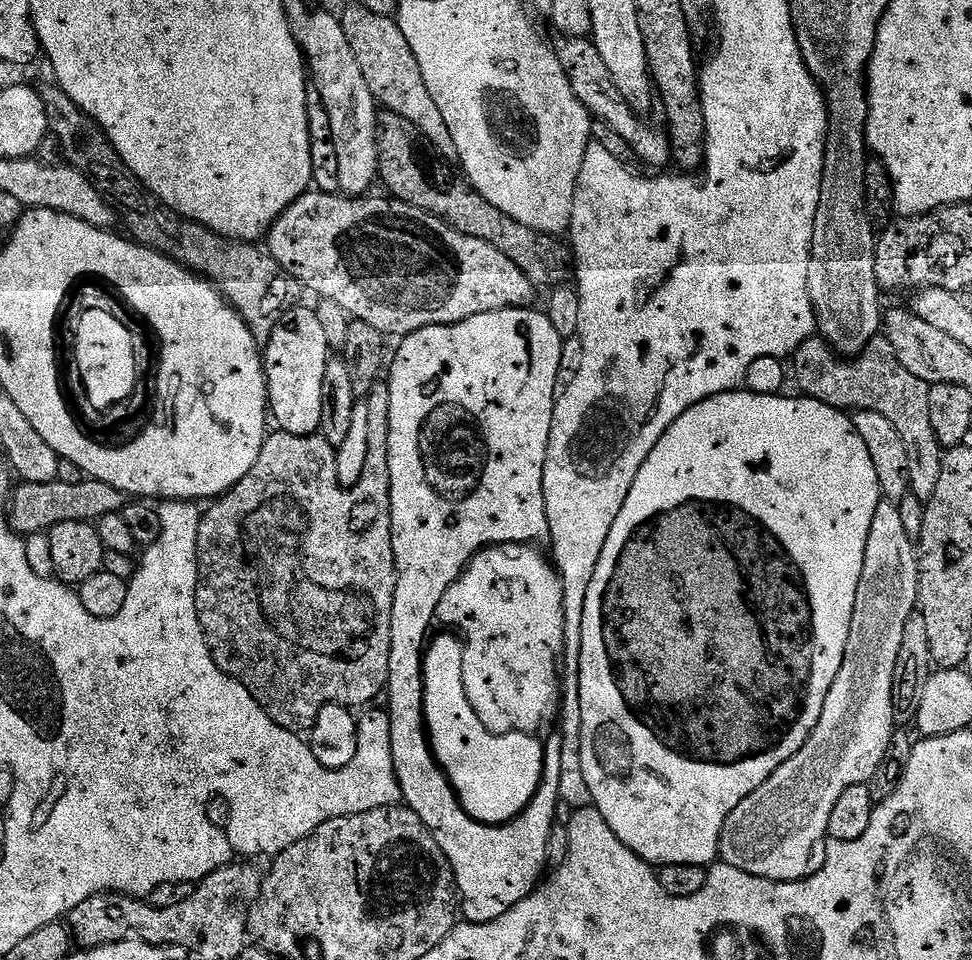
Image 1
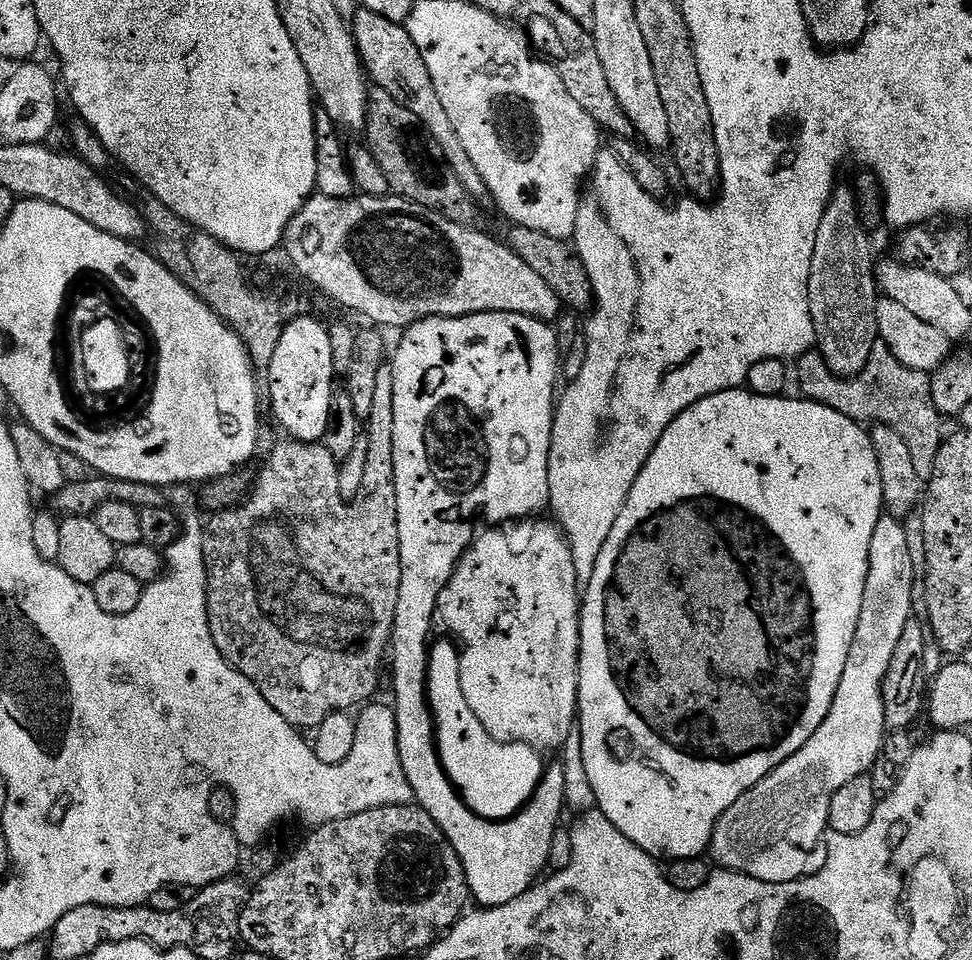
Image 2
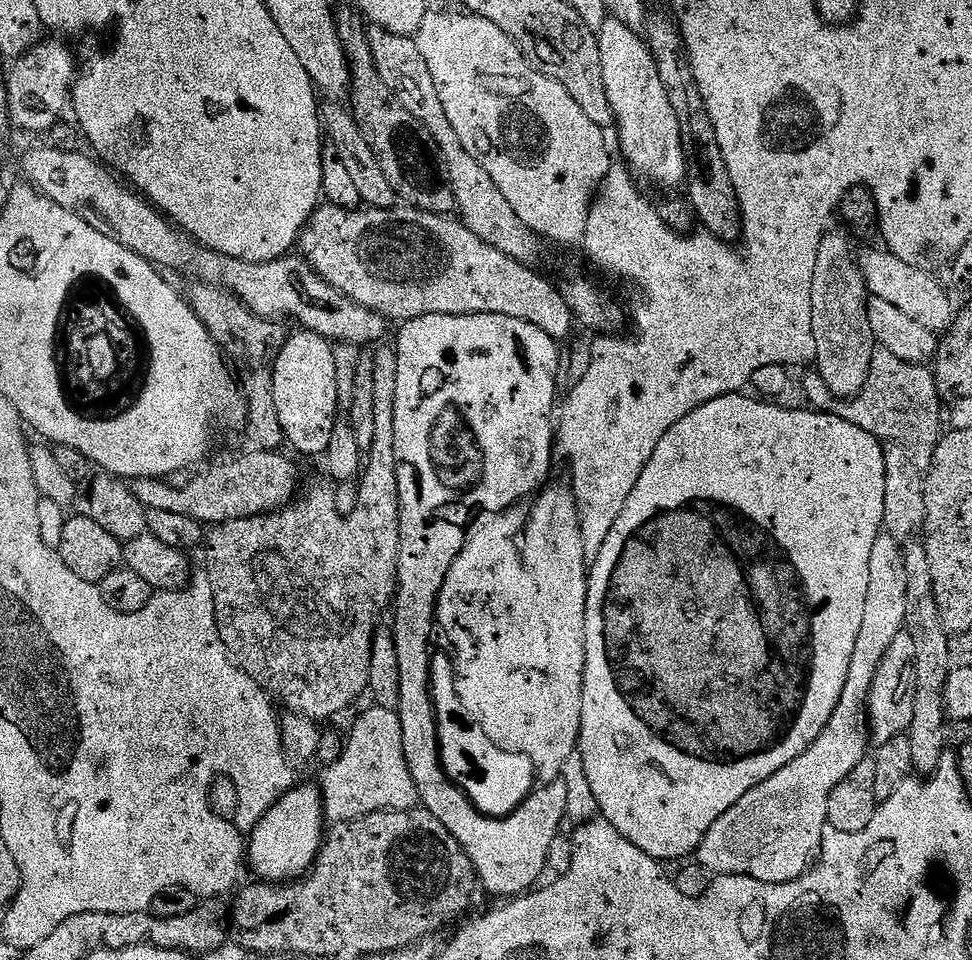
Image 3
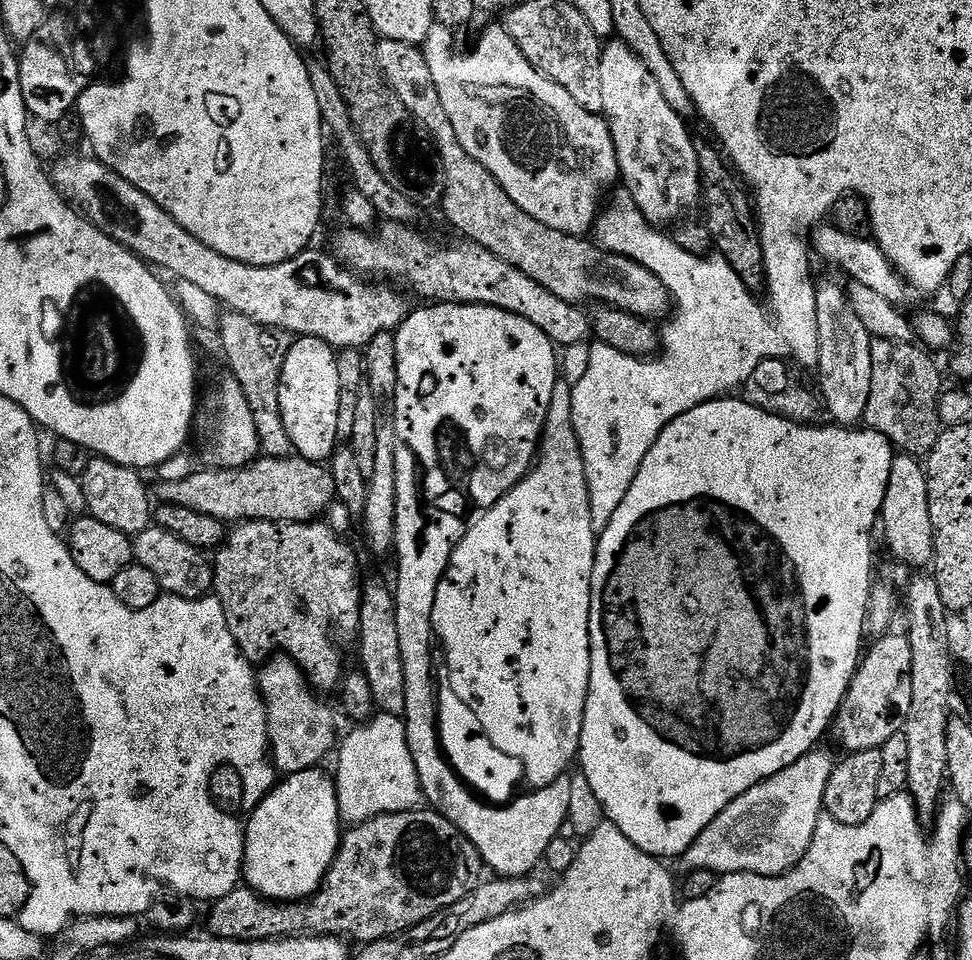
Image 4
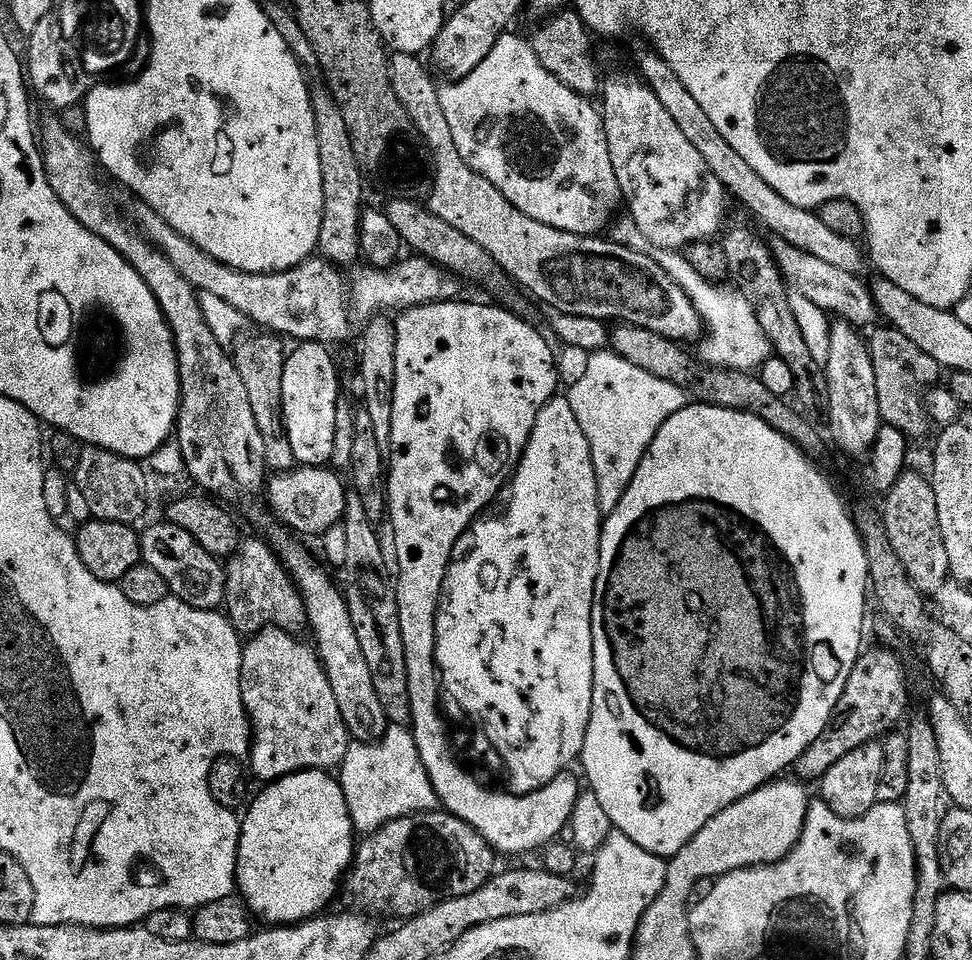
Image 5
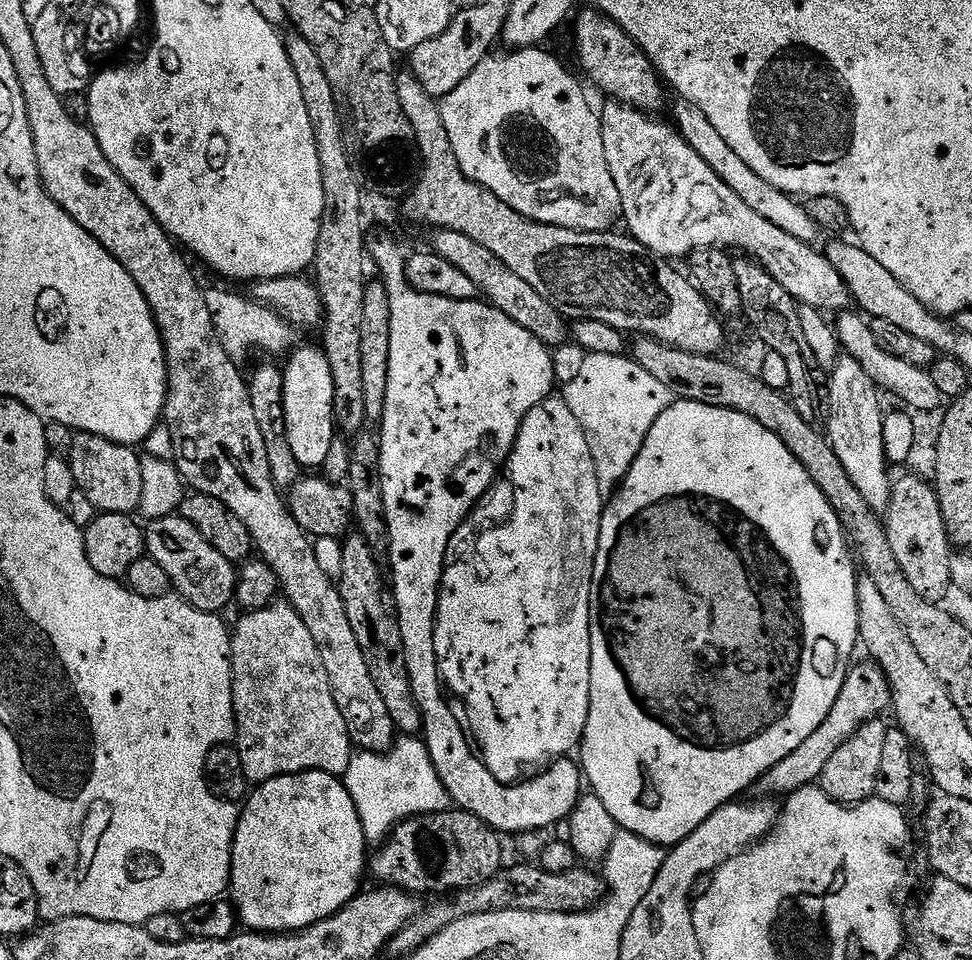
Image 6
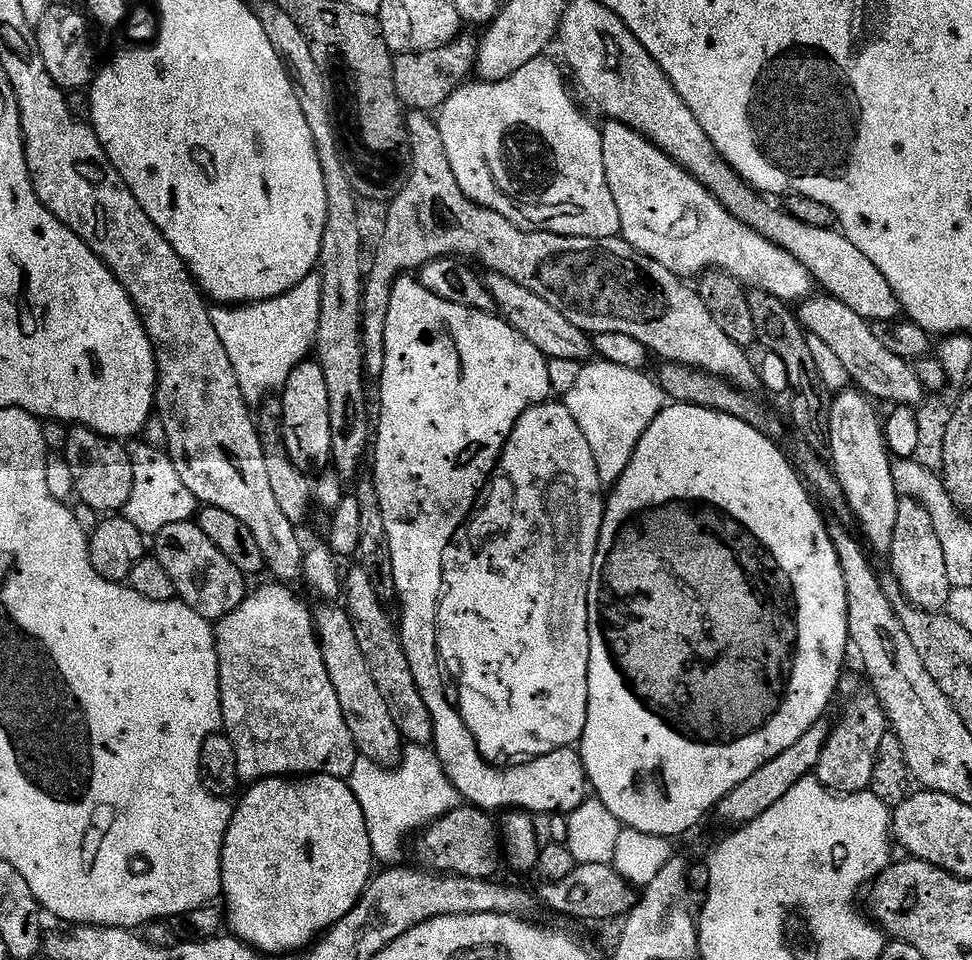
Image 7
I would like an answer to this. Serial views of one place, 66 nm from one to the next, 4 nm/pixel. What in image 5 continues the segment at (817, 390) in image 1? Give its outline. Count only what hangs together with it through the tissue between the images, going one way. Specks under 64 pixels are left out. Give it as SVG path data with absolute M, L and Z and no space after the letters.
M876 326L871 329L872 336L867 337L868 350L872 353L874 374L878 386L878 410L880 419L887 427L896 428L902 435L915 438L924 436L930 429L930 417L924 406L922 393L929 386L935 385L942 375L942 369L930 354L914 346L906 334L891 326Z

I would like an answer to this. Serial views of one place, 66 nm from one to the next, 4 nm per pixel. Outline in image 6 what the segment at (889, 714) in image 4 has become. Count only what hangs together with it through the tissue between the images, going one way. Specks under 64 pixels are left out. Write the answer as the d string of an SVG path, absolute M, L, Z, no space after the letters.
M864 658L861 664L853 663L834 706L830 706L830 714L826 714L826 722L822 722L822 726L818 726L818 730L814 730L814 734L794 750L794 754L786 754L778 766L770 766L770 770L756 781L755 791L760 791L764 798L787 798L807 784L816 784L822 770L826 770L826 762L830 762L831 755L842 746L842 742L846 742L846 738L853 736L866 722L883 717L883 712L887 713L891 707L892 691L881 668L871 658Z

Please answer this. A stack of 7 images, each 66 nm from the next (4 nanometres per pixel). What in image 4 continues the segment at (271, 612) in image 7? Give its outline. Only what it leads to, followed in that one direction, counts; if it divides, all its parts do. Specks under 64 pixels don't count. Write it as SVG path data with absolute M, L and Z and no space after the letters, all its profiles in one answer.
M276 654L258 672L260 698L268 715L268 746L277 773L291 774L321 767L336 748L336 720L323 704L304 671L289 656Z

